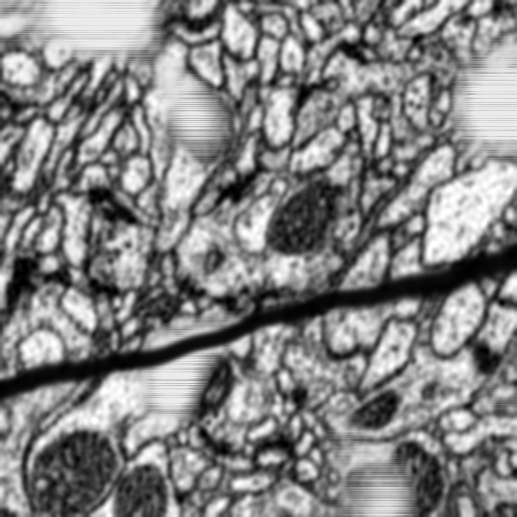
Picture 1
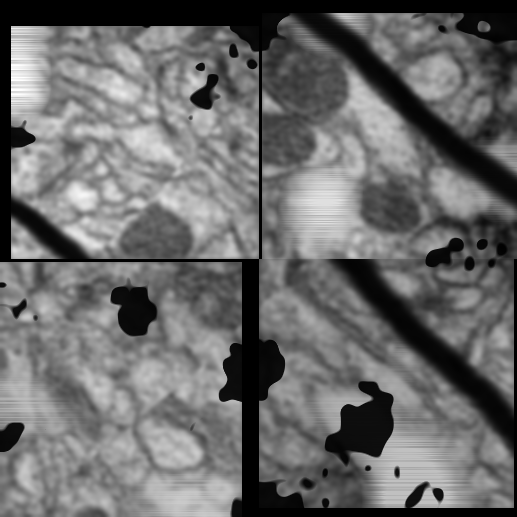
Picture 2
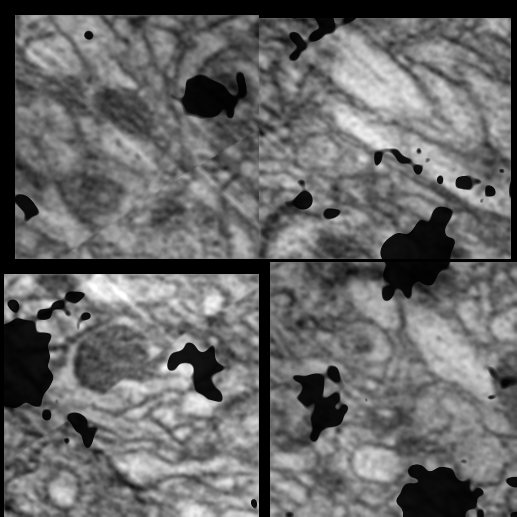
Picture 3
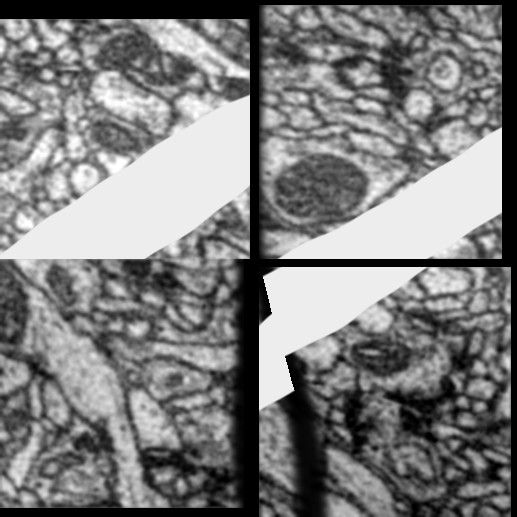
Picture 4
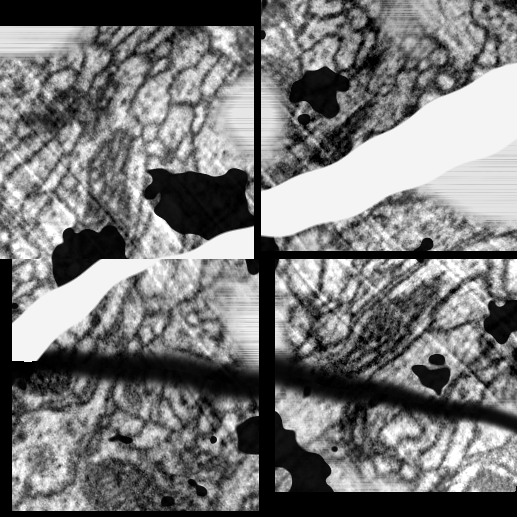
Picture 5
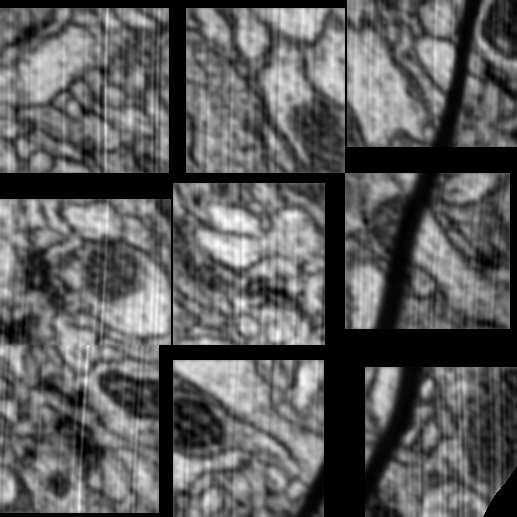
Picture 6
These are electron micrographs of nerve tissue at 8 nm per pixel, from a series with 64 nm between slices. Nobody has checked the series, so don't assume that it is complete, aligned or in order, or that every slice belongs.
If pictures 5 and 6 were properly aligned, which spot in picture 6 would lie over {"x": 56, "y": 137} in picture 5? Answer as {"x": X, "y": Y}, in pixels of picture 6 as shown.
{"x": 103, "y": 448}

